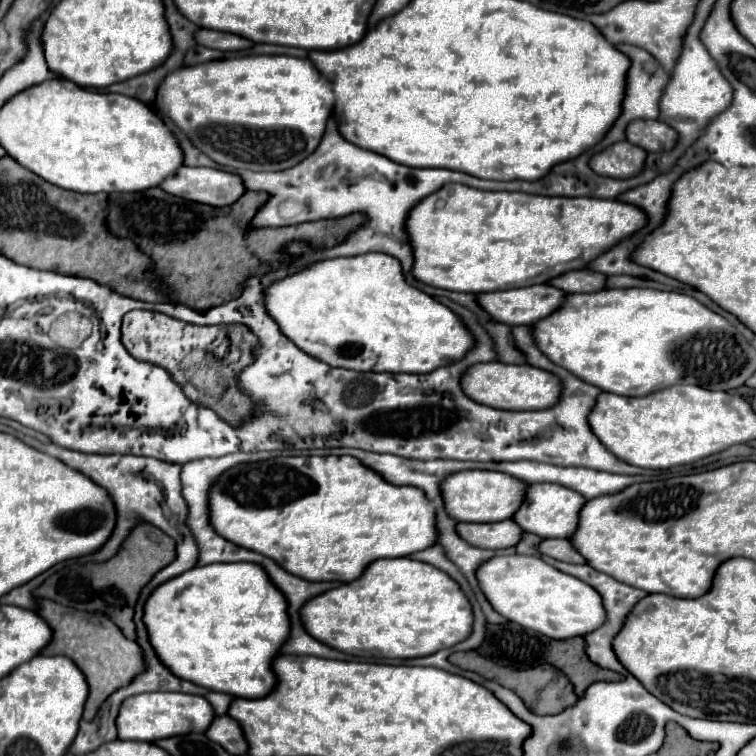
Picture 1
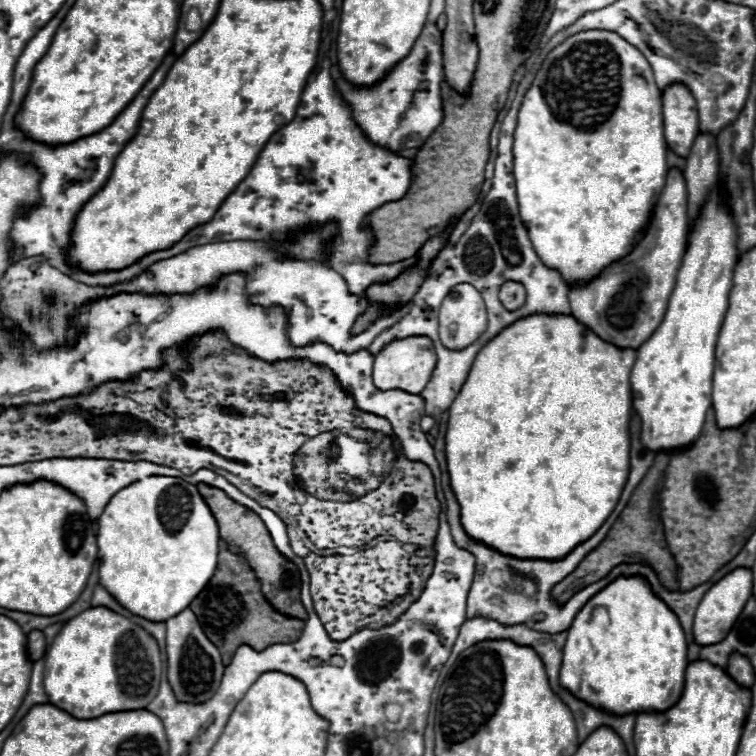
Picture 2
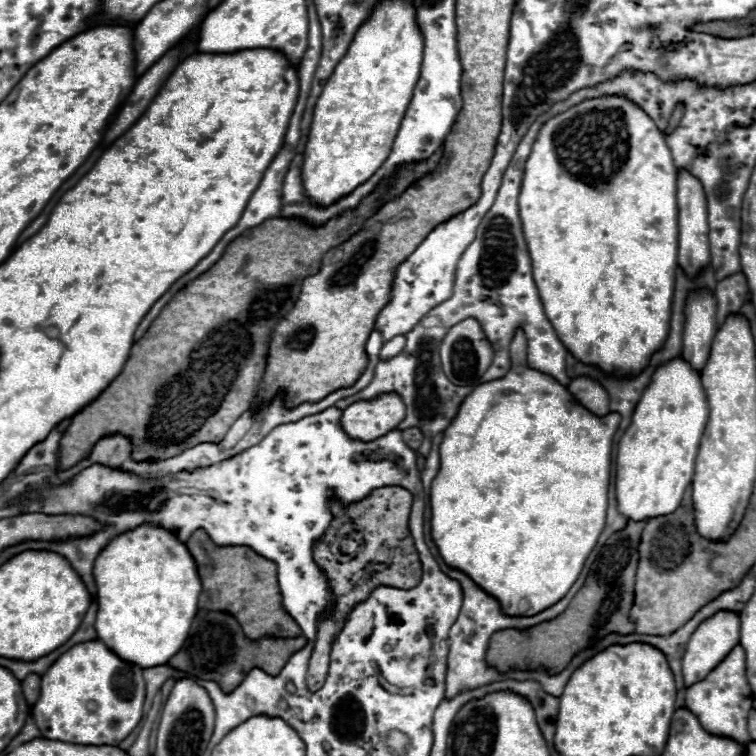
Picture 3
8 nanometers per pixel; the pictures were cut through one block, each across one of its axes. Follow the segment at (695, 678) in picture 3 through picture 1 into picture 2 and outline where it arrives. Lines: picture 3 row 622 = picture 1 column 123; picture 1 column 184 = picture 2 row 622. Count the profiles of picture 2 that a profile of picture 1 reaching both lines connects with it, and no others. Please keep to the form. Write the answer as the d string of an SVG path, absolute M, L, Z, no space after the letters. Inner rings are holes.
M736 568L736 570L728 572L728 576L718 580L700 600L700 604L696 608L696 616L694 616L694 640L700 646L710 646L710 644L722 642L726 638L726 634L730 632L730 628L734 626L736 618L740 616L740 612L750 596L752 596L752 572L748 568Z

